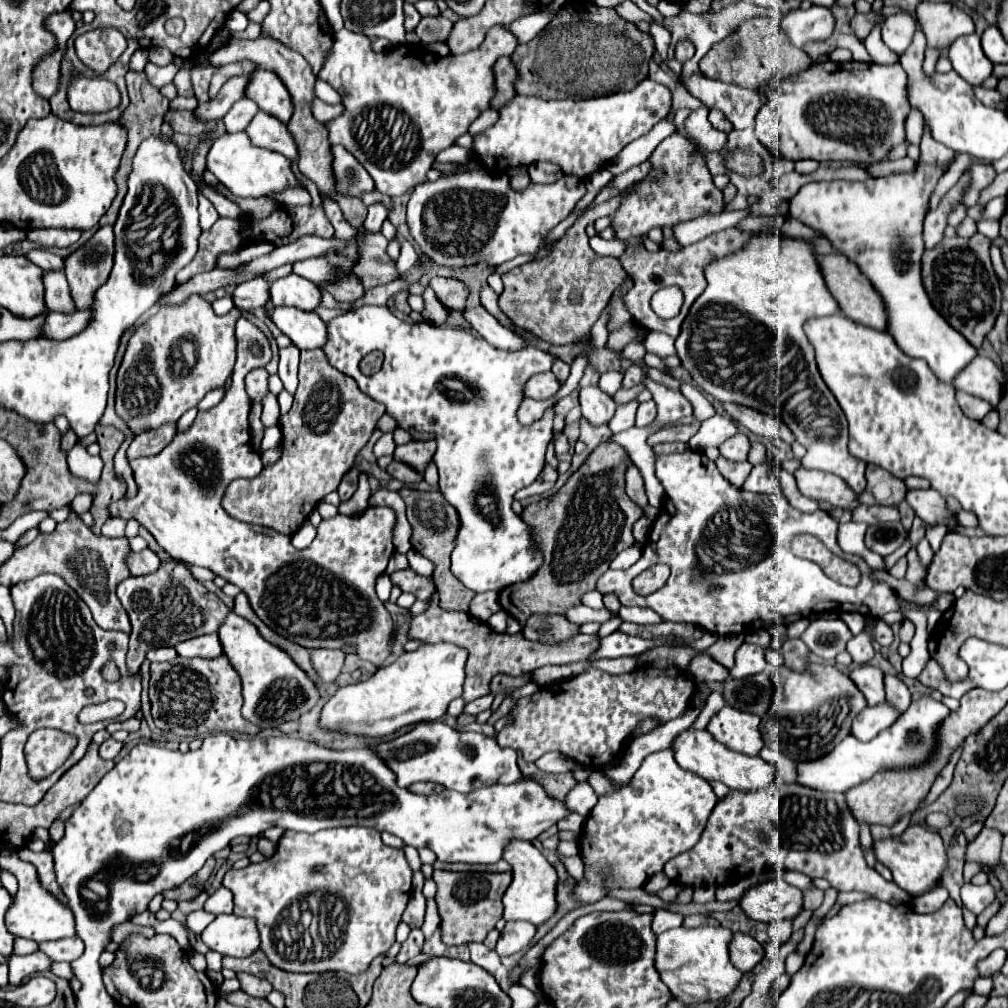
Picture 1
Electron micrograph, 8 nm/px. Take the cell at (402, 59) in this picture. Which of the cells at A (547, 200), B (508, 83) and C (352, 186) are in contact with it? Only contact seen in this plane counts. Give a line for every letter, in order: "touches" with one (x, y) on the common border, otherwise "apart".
A: touches (418, 184)
B: touches (493, 78)
C: touches (358, 162)

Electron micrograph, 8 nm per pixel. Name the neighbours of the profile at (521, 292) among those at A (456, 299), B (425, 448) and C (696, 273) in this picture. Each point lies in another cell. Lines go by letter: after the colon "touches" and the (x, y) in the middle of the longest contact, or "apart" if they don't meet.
A: apart
B: apart
C: touches (622, 265)

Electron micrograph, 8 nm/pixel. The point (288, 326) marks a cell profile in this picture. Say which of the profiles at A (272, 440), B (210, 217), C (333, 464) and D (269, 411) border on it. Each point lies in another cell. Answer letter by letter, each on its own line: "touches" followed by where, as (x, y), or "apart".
A: apart
B: apart
C: touches (310, 349)
D: apart

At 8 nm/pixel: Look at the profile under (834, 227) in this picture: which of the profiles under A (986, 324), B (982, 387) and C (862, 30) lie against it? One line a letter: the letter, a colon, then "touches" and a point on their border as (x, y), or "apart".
A: touches (936, 309)
B: touches (964, 368)
C: apart

